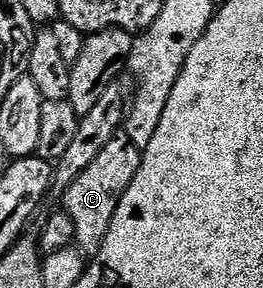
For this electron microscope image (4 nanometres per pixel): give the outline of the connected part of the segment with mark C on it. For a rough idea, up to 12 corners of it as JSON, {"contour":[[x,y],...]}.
{"contour":[[116,134],[68,186],[75,245],[94,256],[141,153]]}

